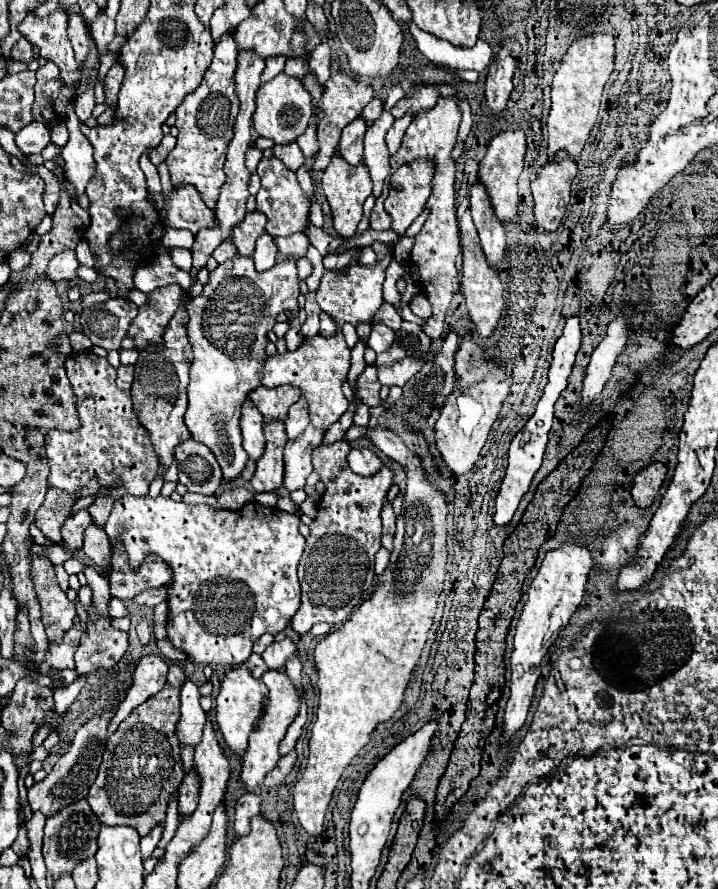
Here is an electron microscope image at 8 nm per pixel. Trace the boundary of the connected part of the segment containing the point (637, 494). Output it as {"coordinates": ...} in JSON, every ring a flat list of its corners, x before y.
{"coordinates":[[653,462,633,478,631,494,633,494,633,500,637,506,647,508,653,504,659,488,665,480,665,474,667,474,667,468,661,462]]}

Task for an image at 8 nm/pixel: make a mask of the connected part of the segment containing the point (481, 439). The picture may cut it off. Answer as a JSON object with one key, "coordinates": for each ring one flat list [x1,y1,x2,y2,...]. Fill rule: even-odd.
{"coordinates":[[467,336,457,350,455,372,457,384,435,424,435,444,453,476,461,476,475,466,479,452,487,440,487,434,493,422,497,420,501,402,509,392,511,378,499,364,491,364,491,360,485,356,485,350,479,344,475,344,471,336]]}

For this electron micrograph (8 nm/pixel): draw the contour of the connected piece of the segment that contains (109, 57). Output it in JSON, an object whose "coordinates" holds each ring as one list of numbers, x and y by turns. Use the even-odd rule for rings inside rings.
{"coordinates":[[107,53,105,56,102,56,100,58,98,75,103,83,109,69,111,68,111,66,113,66,113,64,115,64,117,59,118,59,118,55,113,53]]}

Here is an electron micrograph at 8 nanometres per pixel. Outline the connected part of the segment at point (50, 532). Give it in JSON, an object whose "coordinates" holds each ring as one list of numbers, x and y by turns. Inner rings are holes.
{"coordinates":[[47,490,45,502,41,504,41,508,35,514,35,526,51,540,51,542,61,542,61,524,65,522,65,518,71,512,73,502,77,500,77,496,67,496,67,492,59,492,59,490]]}

